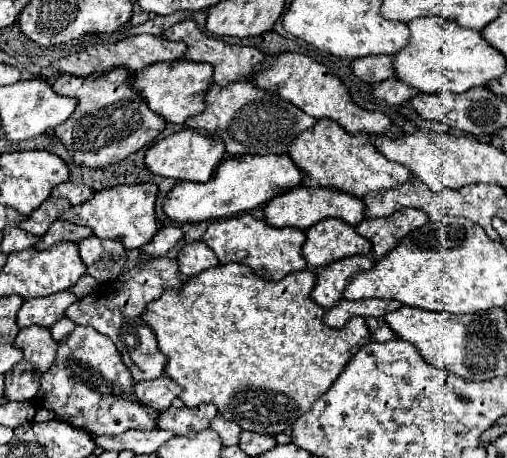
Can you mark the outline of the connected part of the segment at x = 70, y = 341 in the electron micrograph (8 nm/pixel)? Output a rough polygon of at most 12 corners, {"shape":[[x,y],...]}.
{"shape":[[108,336],[60,340],[36,404],[92,436],[156,430]]}

